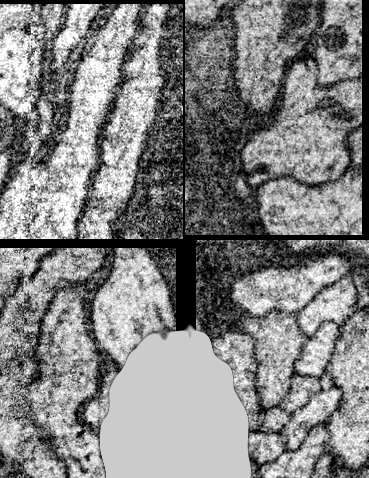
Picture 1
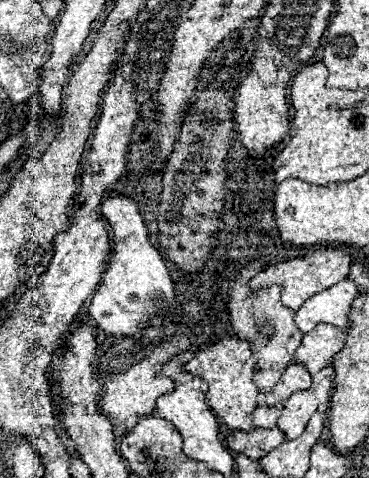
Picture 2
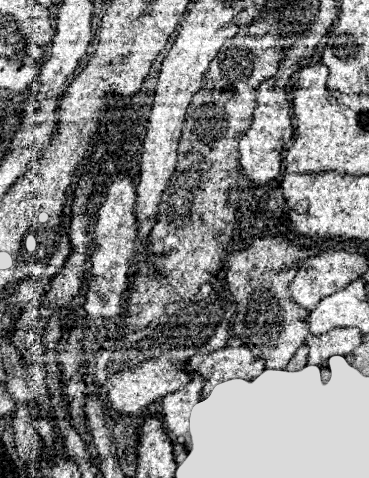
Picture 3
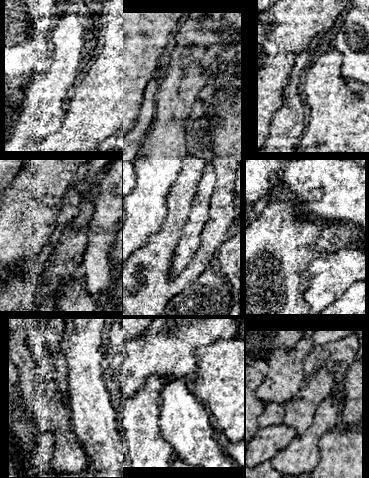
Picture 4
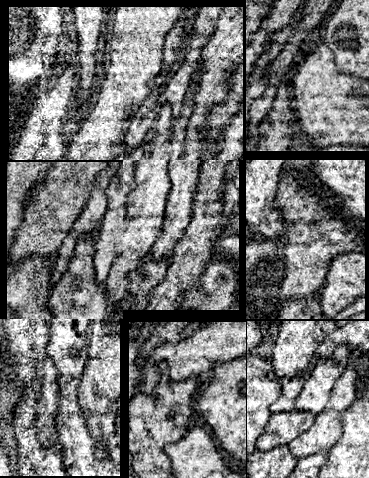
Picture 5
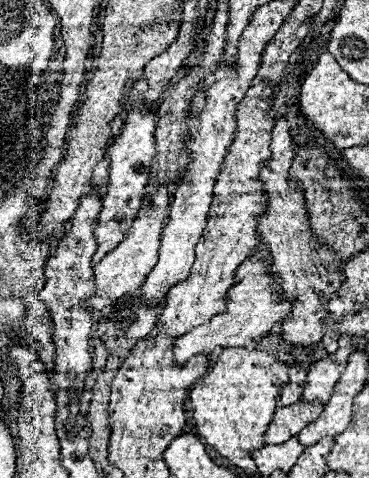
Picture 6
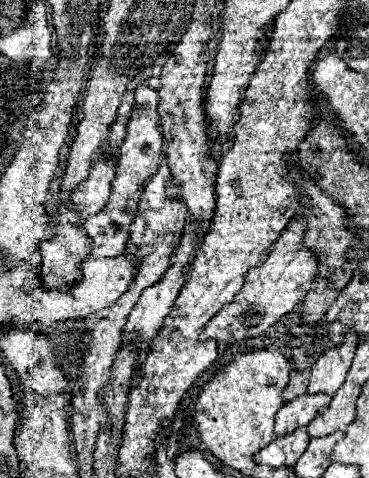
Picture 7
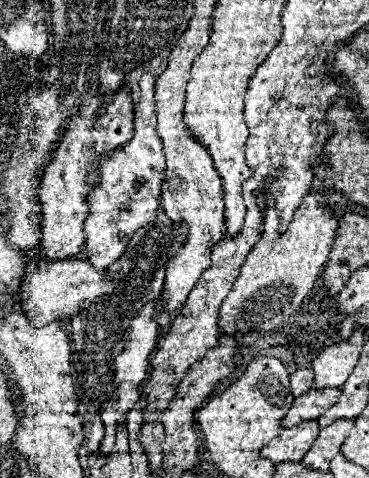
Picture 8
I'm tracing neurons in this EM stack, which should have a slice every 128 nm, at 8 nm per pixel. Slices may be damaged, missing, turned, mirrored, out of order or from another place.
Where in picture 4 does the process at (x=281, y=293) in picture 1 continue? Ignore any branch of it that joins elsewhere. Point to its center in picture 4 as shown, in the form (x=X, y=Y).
(x=331, y=276)

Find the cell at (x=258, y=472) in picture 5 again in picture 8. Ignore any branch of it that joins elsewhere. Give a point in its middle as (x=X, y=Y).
(x=292, y=445)

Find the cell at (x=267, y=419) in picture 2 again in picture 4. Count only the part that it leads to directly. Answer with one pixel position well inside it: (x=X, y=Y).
(x=273, y=416)

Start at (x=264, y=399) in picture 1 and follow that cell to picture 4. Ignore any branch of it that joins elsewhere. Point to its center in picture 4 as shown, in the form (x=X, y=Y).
(x=265, y=263)

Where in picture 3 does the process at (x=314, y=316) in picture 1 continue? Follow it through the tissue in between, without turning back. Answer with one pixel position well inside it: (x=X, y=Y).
(x=346, y=308)

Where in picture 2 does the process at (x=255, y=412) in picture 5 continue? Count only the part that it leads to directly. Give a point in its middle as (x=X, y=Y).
(x=228, y=366)

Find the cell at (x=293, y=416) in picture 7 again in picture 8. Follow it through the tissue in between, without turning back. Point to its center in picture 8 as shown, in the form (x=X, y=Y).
(x=312, y=406)

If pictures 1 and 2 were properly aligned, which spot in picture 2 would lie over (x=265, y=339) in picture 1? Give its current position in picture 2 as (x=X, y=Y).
(x=254, y=338)

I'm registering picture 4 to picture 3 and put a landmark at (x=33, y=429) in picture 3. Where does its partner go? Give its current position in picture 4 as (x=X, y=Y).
(x=42, y=428)

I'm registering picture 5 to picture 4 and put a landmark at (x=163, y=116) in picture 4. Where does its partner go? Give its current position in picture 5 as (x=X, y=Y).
(x=164, y=111)

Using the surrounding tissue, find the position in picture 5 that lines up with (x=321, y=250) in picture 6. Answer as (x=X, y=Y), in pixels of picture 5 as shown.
(x=316, y=250)

